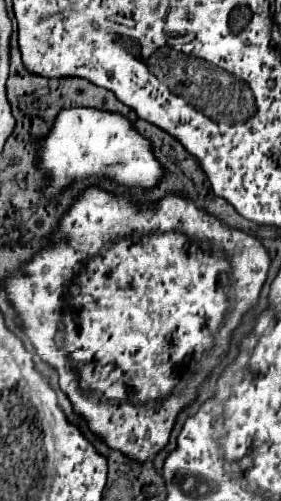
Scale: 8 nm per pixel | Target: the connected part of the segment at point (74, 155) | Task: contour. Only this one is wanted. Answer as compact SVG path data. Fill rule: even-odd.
M87 107L59 111L49 135L39 145L37 165L51 177L51 185L45 189L45 197L49 199L55 199L67 185L71 185L71 181L89 175L107 175L129 189L153 187L163 175L149 139L139 135L129 119L119 113Z

